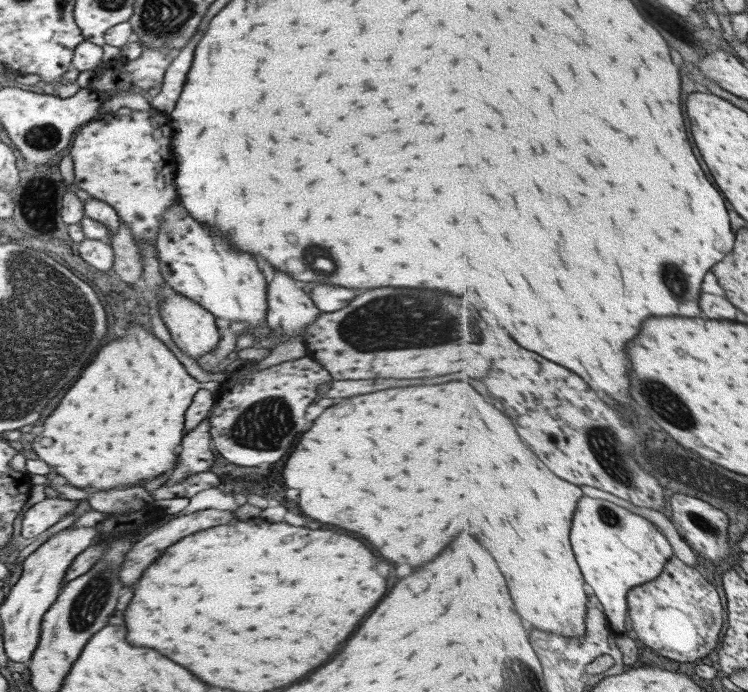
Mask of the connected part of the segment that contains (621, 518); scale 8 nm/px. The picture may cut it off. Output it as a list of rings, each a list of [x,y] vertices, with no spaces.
[[[592,496],[582,498],[578,522],[574,522],[574,550],[582,562],[586,580],[596,588],[596,596],[604,602],[602,608],[616,634],[626,632],[626,620],[630,616],[628,592],[658,579],[676,556],[673,544],[655,522],[624,506]]]

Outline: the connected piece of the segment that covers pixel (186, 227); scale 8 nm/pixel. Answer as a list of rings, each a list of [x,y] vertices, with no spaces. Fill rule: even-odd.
[[[179,201],[170,206],[164,214],[160,232],[156,236],[156,251],[158,251],[159,267],[165,284],[171,290],[192,299],[202,308],[211,312],[215,318],[225,318],[228,322],[238,322],[241,326],[260,326],[265,322],[268,312],[266,296],[267,282],[256,265],[256,259],[248,252],[234,250],[232,242],[226,244],[222,238],[212,236],[204,226],[200,226]]]

